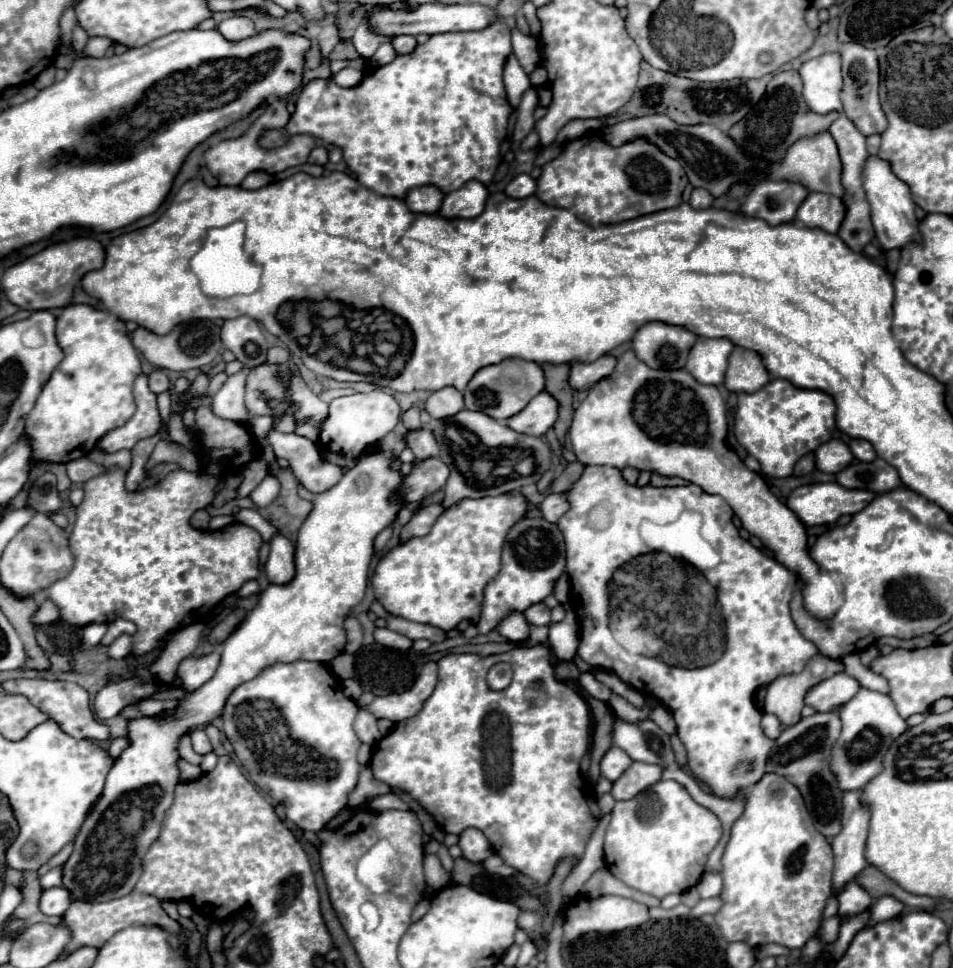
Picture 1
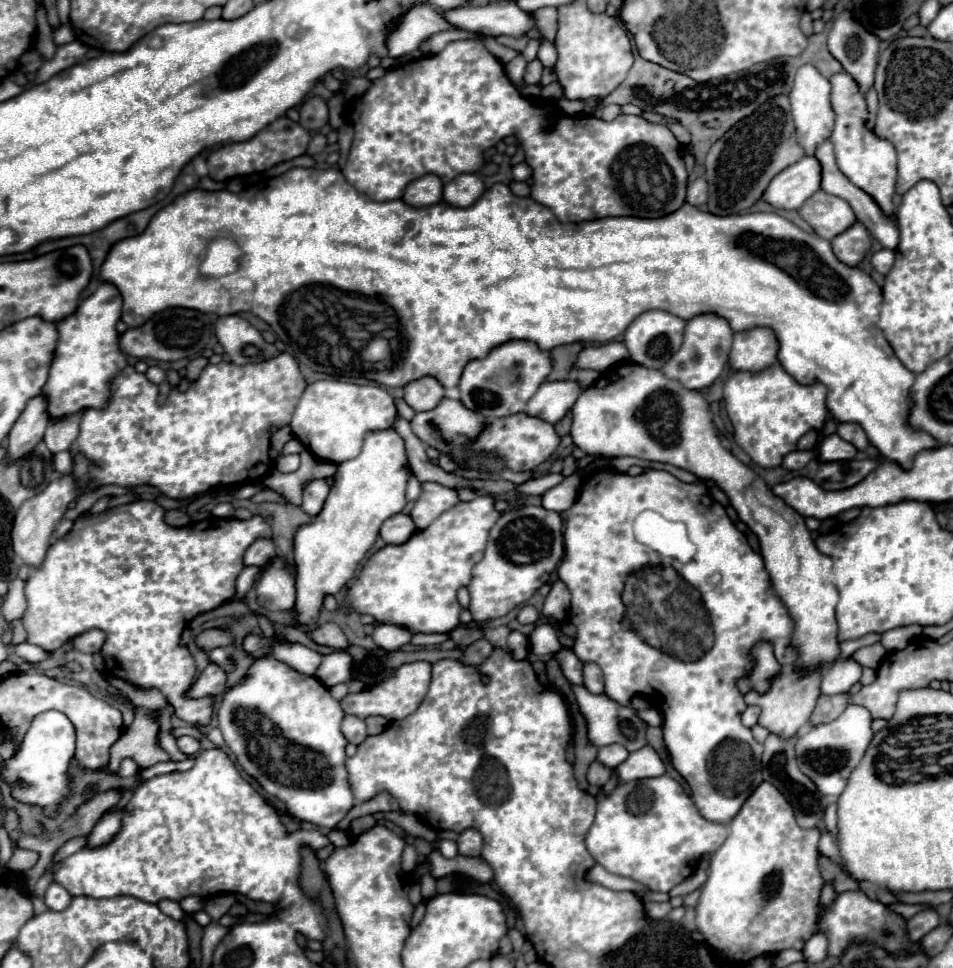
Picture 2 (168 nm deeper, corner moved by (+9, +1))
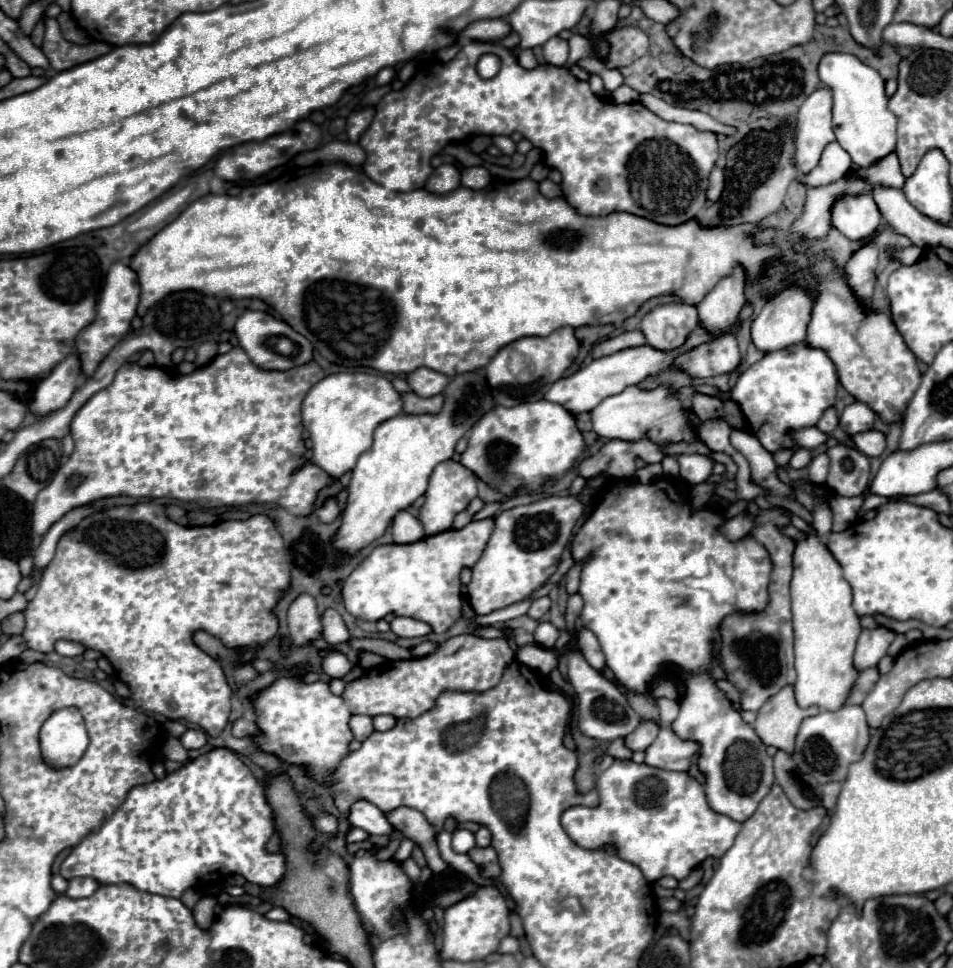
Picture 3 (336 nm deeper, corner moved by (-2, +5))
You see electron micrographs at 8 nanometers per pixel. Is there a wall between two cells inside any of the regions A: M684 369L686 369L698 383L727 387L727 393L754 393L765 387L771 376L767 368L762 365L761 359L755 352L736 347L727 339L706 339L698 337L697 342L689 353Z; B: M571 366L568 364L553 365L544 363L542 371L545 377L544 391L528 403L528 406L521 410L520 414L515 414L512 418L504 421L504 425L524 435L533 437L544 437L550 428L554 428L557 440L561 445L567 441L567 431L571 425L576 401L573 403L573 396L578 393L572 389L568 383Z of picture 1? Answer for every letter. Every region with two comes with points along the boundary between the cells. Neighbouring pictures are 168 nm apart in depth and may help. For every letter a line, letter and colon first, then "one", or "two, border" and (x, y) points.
A: two, border (734, 346), (727, 357), (723, 386)
B: two, border (544, 391), (548, 392), (557, 403), (554, 427)

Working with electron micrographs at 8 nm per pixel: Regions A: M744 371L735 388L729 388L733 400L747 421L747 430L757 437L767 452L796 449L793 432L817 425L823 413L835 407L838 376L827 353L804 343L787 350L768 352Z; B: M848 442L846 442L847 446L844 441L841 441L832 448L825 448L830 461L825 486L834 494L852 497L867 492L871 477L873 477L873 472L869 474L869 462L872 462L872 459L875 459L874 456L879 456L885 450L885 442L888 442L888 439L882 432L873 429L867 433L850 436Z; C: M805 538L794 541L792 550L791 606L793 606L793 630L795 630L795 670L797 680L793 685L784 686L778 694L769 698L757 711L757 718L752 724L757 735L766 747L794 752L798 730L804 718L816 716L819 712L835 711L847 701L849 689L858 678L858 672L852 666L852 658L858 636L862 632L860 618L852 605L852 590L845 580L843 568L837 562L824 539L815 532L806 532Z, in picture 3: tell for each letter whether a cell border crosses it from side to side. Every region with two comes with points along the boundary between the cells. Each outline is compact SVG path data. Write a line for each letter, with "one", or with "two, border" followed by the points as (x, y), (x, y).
A: one
B: two, border (848, 443), (860, 450), (871, 459)
C: two, border (793, 685), (795, 700), (801, 706), (817, 705), (822, 710)

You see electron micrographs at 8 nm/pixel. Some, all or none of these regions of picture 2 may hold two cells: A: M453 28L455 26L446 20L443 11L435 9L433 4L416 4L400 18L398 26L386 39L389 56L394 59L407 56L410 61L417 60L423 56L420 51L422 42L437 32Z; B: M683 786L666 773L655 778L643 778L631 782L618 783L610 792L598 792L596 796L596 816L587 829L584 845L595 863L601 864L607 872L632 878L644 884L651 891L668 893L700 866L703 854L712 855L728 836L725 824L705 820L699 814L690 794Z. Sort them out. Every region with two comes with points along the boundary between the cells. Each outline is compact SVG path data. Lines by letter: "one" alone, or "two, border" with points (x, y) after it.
A: one
B: one

